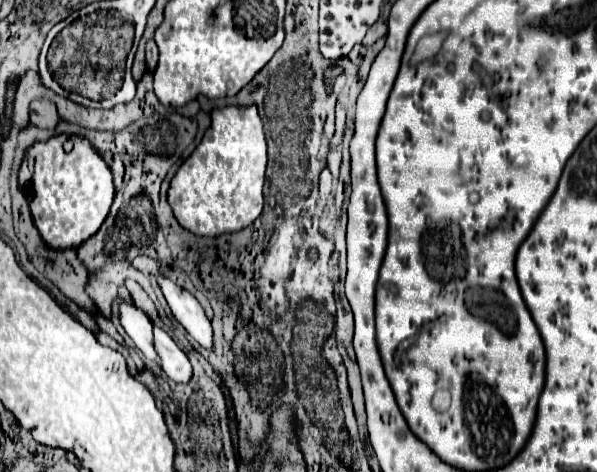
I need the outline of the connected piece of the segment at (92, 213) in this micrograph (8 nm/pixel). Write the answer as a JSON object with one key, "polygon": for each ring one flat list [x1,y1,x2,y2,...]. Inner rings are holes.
{"polygon":[[56,136,48,142,38,142,28,150,26,158,34,160,30,176,30,214,34,218,34,226,40,232,40,238,54,250,78,248,98,232,110,212,114,184,108,164,98,156,92,144,80,136],[64,142,70,142,72,148,58,150,58,144]]}

